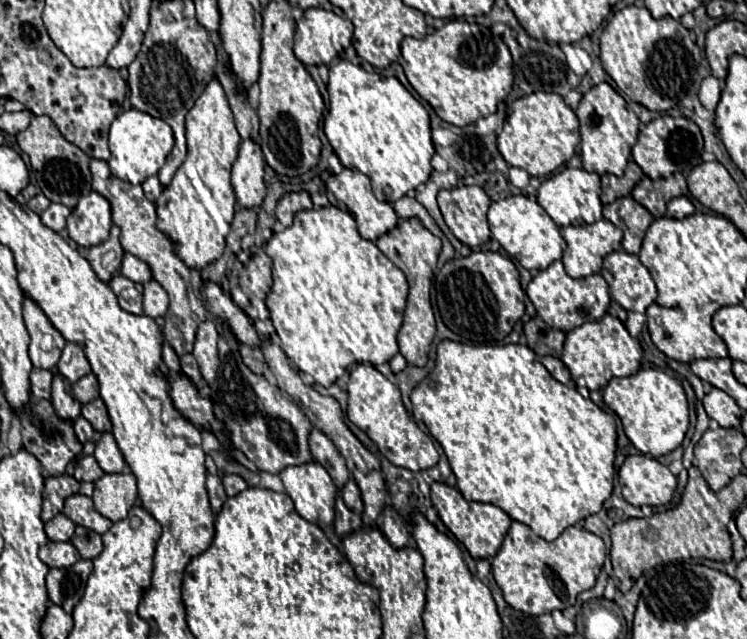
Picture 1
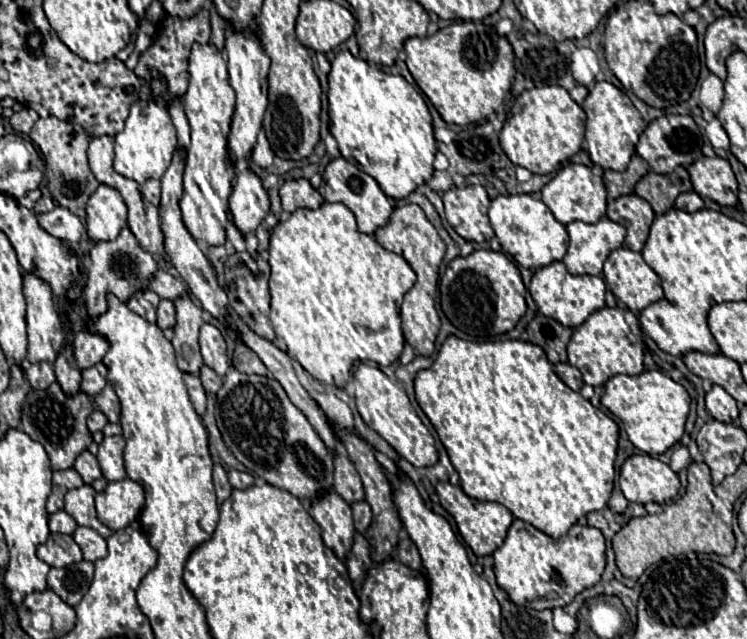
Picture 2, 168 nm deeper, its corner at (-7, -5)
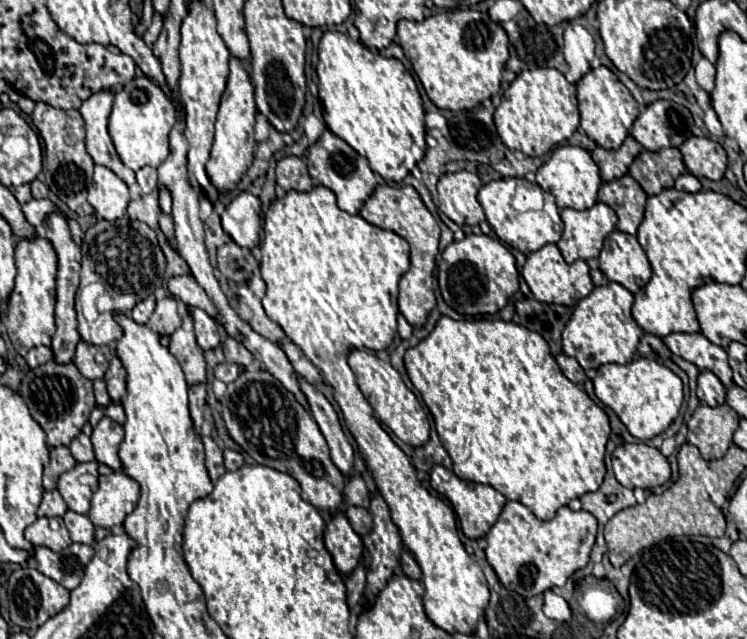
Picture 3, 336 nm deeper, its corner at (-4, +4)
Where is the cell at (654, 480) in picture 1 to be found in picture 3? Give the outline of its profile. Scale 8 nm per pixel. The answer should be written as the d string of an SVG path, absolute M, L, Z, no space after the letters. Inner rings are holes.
M625 443L613 451L613 471L623 487L651 489L671 479L671 467L659 449L647 443Z

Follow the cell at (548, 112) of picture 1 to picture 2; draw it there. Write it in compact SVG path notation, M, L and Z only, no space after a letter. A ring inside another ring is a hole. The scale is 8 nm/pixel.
M542 86L522 92L516 98L512 116L500 132L504 154L532 174L550 174L562 168L580 148L584 140L584 110L570 98L562 86Z

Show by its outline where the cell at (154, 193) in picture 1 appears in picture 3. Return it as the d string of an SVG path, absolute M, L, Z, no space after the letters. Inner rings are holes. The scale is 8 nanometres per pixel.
M153 167L139 169L137 171L137 183L139 183L143 193L151 193L159 185L159 181L157 181L157 169L153 169Z

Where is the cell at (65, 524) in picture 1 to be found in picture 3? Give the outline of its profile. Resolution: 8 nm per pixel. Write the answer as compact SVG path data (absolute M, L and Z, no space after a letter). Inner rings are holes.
M57 489L43 491L43 499L37 509L39 517L63 517L65 511L67 511L67 503L63 501L63 497L59 495Z

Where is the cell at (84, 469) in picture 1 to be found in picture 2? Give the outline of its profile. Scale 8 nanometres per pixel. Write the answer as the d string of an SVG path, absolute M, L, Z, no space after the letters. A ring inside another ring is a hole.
M88 450L82 452L82 454L76 458L74 470L82 476L82 480L84 480L86 484L92 484L94 480L102 478L102 470L100 470L100 466L98 466L98 460L96 460Z

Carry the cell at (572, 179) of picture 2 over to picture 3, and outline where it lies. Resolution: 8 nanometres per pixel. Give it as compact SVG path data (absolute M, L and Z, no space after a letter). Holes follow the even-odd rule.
M559 145L551 157L537 169L537 185L543 191L555 195L557 207L571 207L571 209L589 209L597 203L597 191L601 187L599 167L593 163L589 151L573 145Z

